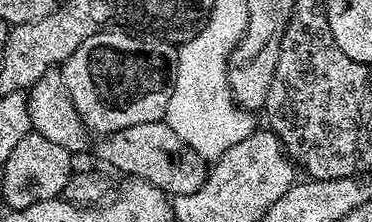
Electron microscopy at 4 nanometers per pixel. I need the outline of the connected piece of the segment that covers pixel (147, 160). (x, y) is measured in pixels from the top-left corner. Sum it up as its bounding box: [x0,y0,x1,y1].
[99,122,208,196]

